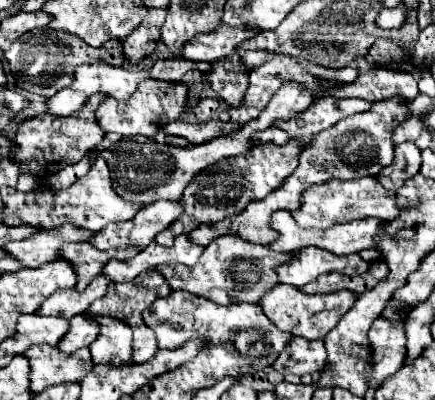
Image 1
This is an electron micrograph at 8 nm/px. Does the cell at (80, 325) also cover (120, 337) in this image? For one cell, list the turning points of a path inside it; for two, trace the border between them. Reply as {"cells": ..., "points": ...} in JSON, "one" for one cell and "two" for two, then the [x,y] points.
{"cells":"two","points":[[85,314],[88,317],[96,319],[96,321],[100,323],[101,327],[100,334],[97,336],[97,339],[89,346],[89,348]]}

